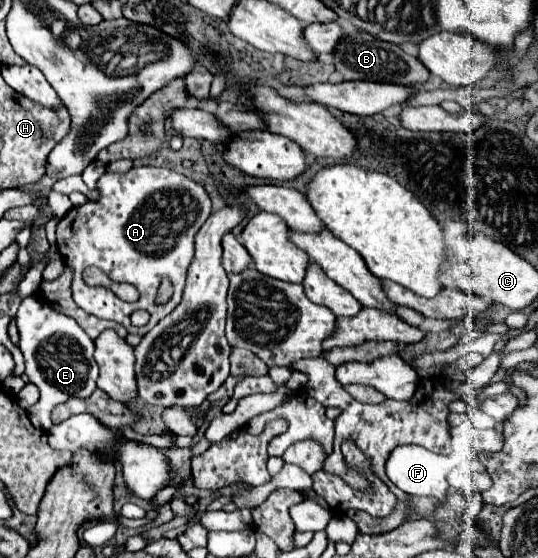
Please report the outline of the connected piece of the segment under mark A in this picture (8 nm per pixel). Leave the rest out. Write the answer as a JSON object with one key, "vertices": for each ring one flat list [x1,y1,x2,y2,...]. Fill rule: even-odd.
{"vertices":[[134,166,132,170,128,170,124,174,108,174,106,172,96,182,96,190,100,194,98,200,92,200,92,202,82,204,82,206,74,206,58,222,58,244,56,246,58,246,60,256,64,258,64,264,70,266,74,272,72,294,74,294,74,300,78,302,78,306,92,316,98,316,104,320,114,320,114,322,122,324,128,332,144,336,164,318,164,314,170,314,182,300,182,292,184,292,184,284,186,284,186,272,188,272,188,266,194,258,194,236,210,216,210,198,208,198,202,184,198,184,198,182,194,182,194,180,186,178,184,174,178,174,174,170,156,168,156,166],[88,266,100,268,112,282,128,282,128,284,136,286,140,292,140,300,130,304,130,302,120,300,110,288,86,286,82,282,82,270],[162,278,172,280,174,296,168,304,158,306,158,304,154,304,154,298,158,294,158,286,160,286],[134,310,148,310,150,322,142,328,132,326,130,314]]}

